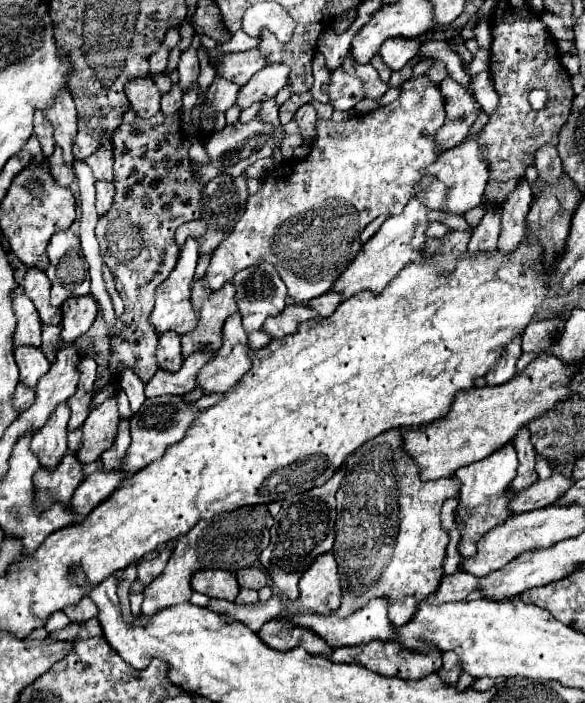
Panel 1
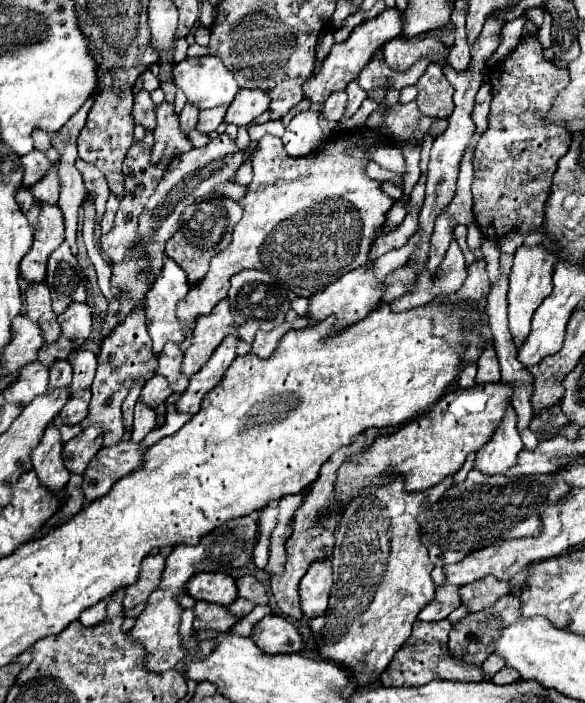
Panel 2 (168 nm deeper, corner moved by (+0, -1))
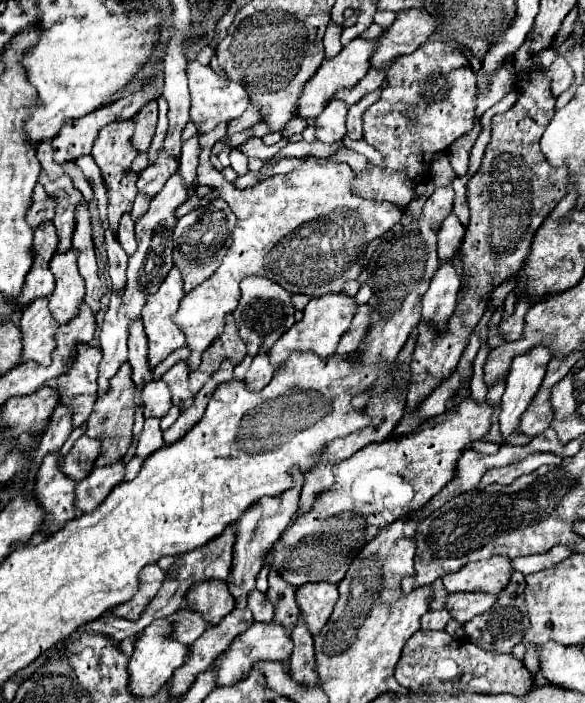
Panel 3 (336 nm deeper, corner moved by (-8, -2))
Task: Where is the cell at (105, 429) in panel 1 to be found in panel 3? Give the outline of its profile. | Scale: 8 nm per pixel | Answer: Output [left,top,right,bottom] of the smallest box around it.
[61,435,99,481]

